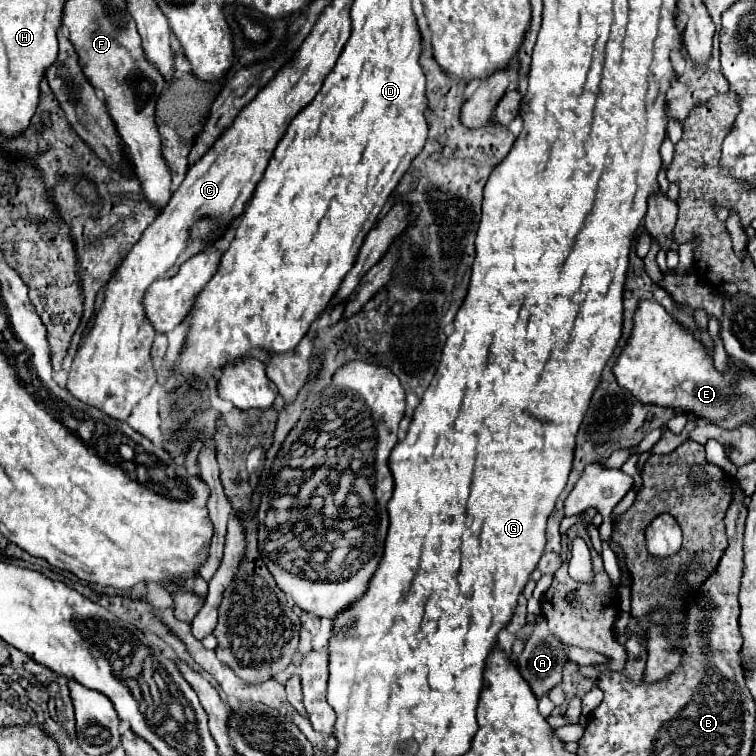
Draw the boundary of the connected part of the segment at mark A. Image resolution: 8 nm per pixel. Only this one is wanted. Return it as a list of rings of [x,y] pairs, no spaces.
[[[537,616],[535,628],[525,642],[525,650],[517,658],[519,672],[529,682],[537,698],[547,694],[563,680],[563,664],[567,662],[569,658],[565,644],[561,644],[561,640],[549,632],[545,618]]]

